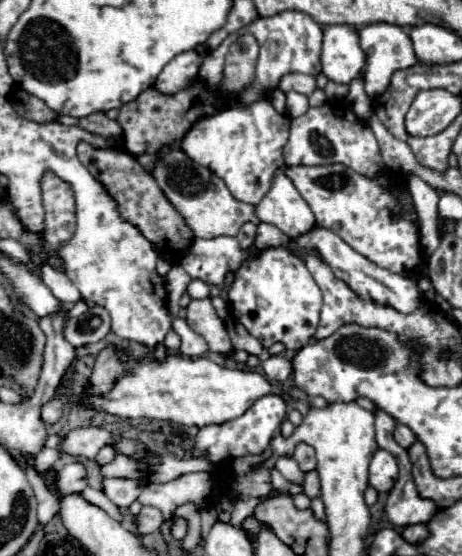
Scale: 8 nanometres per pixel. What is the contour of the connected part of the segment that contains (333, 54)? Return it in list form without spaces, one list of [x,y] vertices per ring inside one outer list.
[[[325,26],[323,28],[323,74],[337,84],[349,84],[361,78],[365,54],[359,46],[357,28],[353,26]]]

